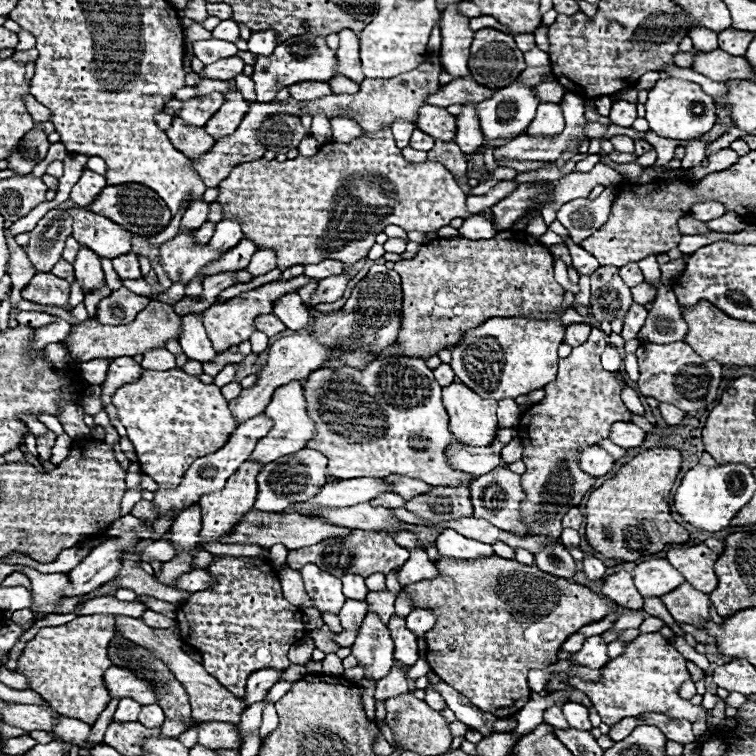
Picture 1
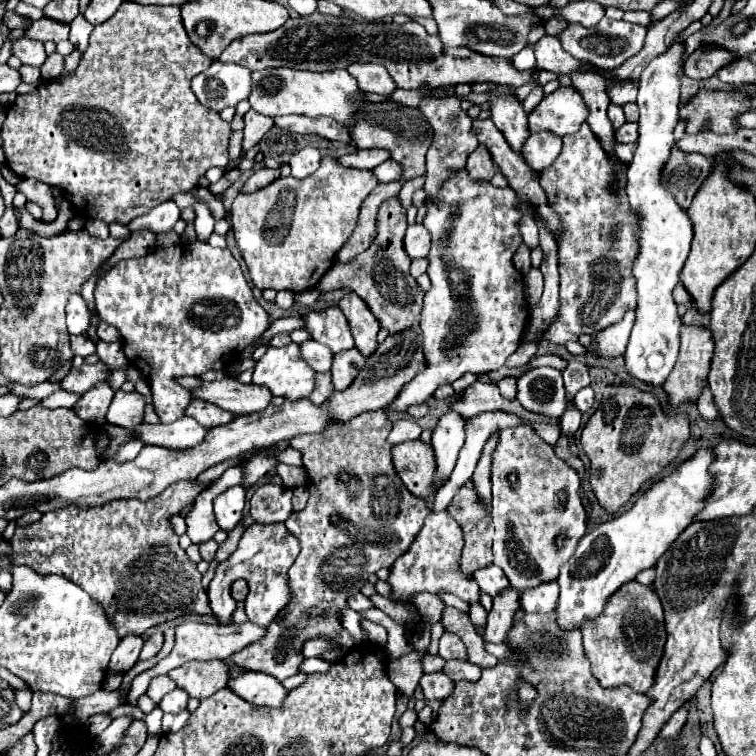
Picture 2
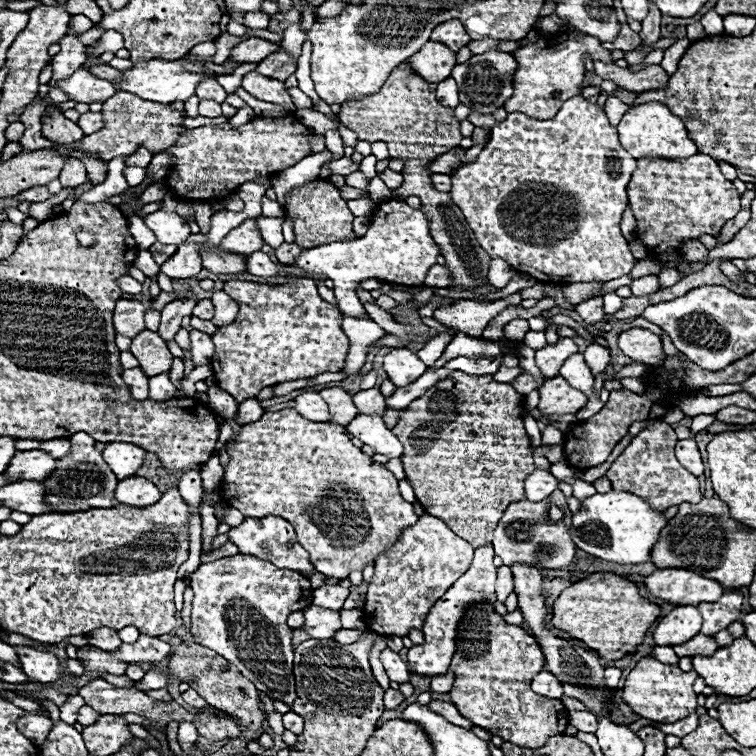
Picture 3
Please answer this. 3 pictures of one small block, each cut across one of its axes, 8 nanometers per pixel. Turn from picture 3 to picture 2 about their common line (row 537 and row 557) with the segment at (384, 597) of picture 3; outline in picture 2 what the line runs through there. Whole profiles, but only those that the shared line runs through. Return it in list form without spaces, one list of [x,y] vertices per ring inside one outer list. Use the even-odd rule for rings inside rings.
[[[446,512],[430,514],[424,522],[424,528],[418,532],[414,544],[408,548],[408,552],[402,554],[390,566],[388,582],[394,588],[394,600],[406,602],[416,592],[426,590],[426,592],[436,594],[438,590],[446,590],[468,604],[480,602],[480,588],[474,582],[474,578],[464,578],[464,574],[458,572],[458,558],[460,558],[462,546],[464,546],[464,538],[456,520],[450,518]]]

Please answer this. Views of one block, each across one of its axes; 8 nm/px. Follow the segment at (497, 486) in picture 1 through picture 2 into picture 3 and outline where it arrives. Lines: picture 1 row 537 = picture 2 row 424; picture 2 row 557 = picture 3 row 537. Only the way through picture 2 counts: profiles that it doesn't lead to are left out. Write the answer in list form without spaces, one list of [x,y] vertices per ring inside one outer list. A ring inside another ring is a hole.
[[[554,494],[552,498],[546,498],[544,502],[530,502],[530,500],[520,500],[520,502],[512,502],[504,516],[500,518],[498,528],[494,530],[494,550],[496,556],[500,556],[504,560],[504,566],[512,566],[516,562],[528,564],[528,566],[542,566],[542,568],[566,568],[572,564],[574,554],[576,554],[576,544],[570,538],[570,526],[572,526],[572,512],[568,510],[566,498],[564,494],[558,496]],[[550,506],[558,506],[562,510],[562,520],[554,522],[550,520]],[[542,548],[550,548],[552,554],[546,560],[538,560],[538,554],[542,554]]]

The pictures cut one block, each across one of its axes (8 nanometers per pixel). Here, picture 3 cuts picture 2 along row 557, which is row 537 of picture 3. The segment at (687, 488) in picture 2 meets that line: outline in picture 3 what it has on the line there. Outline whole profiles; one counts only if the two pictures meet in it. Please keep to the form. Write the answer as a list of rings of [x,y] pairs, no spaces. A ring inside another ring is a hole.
[[[630,492],[594,494],[582,502],[580,512],[572,516],[572,540],[576,546],[596,558],[616,564],[644,564],[650,560],[654,544],[660,540],[660,530],[668,524],[664,512],[654,510],[648,500]],[[598,526],[598,528],[586,528]]]

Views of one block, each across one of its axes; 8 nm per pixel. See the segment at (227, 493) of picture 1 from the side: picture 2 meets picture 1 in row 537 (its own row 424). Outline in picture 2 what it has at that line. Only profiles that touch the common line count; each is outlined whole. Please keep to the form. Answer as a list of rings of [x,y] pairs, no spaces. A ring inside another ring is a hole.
[[[194,398],[190,402],[190,406],[186,410],[186,416],[192,416],[194,420],[198,420],[206,428],[214,428],[214,426],[228,424],[234,418],[232,412],[222,410],[222,408],[214,406],[212,402],[206,402],[206,400],[200,400],[200,398]]]

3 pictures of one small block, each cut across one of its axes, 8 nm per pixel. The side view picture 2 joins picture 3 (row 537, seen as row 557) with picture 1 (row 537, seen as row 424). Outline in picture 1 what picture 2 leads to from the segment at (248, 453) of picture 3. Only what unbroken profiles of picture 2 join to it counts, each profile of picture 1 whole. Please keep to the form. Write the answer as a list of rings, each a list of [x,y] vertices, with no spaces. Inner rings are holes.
[[[352,530],[348,538],[326,538],[316,546],[306,546],[304,550],[290,550],[288,552],[288,568],[300,570],[300,566],[316,564],[330,574],[342,578],[344,574],[360,574],[368,578],[370,574],[388,574],[394,568],[400,568],[408,560],[408,550],[400,548],[388,532],[368,532],[368,530]]]

